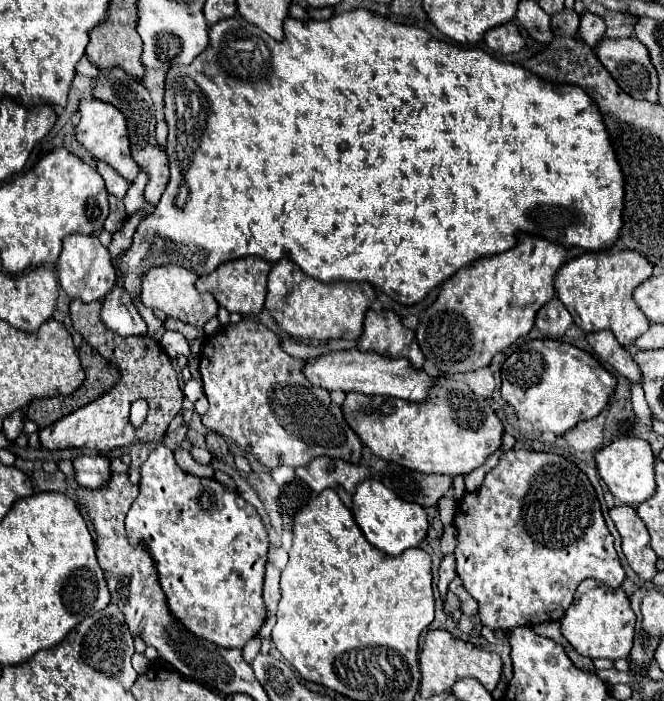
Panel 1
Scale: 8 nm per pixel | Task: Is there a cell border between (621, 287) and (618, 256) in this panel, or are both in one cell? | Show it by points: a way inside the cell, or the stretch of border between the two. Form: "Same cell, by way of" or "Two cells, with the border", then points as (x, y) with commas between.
Same cell, by way of (622, 282)

